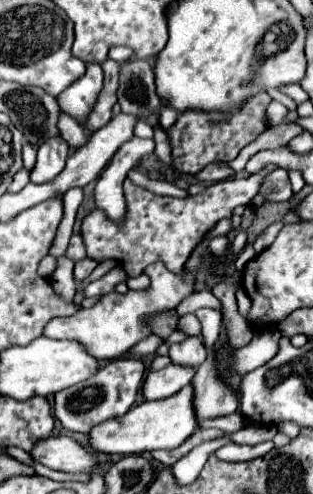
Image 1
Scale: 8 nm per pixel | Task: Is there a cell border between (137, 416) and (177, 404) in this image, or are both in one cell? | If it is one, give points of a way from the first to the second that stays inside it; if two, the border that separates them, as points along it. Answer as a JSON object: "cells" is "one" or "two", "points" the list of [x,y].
{"cells":"one","points":[[159,411]]}

